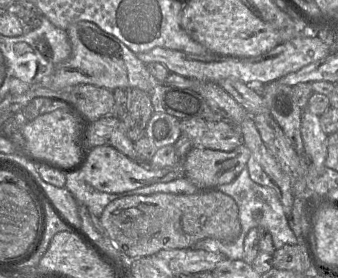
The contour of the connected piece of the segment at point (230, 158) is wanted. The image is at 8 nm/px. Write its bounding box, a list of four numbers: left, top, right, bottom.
[184,143,249,190]

